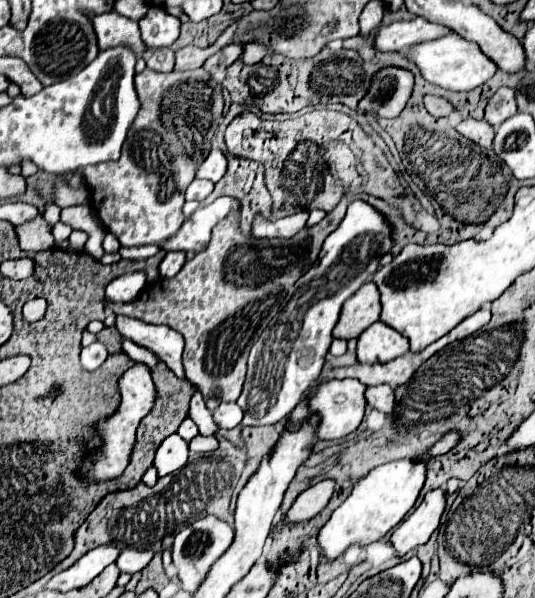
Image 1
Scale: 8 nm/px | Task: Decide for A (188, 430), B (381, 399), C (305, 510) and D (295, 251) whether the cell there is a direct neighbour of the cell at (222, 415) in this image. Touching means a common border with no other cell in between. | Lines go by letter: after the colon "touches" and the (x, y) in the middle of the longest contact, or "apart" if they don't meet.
A: apart
B: apart
C: apart
D: touches (224, 401)

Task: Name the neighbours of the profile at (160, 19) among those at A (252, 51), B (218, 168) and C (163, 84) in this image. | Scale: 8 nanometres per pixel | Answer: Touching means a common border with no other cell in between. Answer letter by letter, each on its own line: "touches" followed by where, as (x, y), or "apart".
A: apart
B: apart
C: apart

